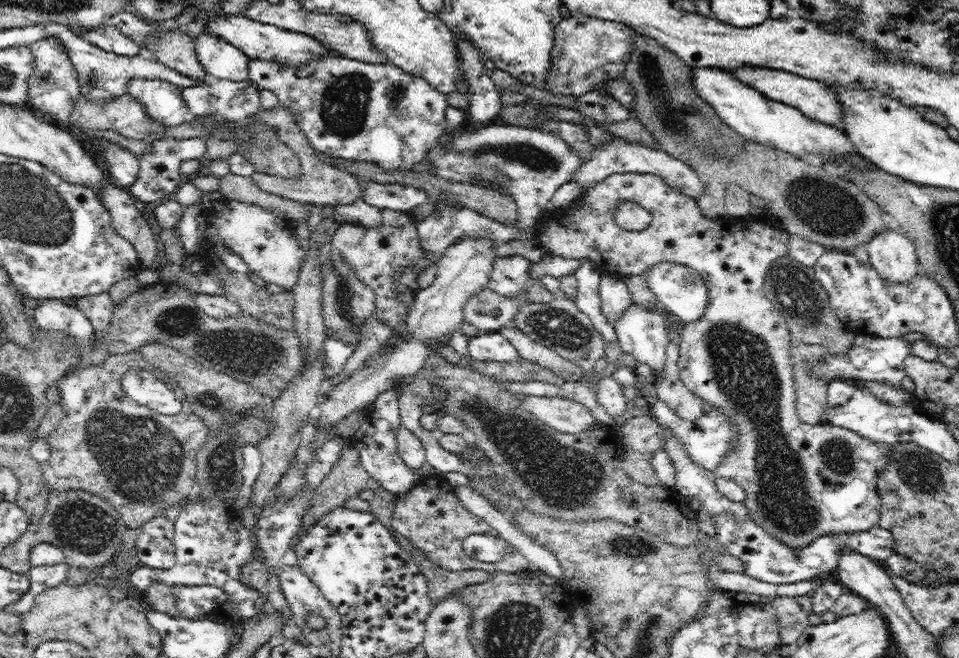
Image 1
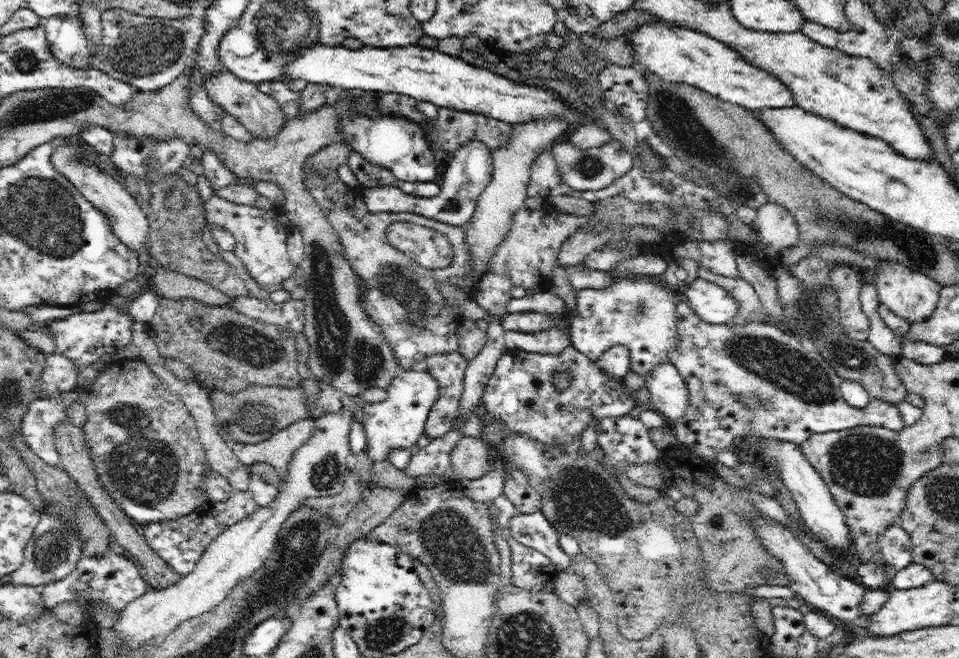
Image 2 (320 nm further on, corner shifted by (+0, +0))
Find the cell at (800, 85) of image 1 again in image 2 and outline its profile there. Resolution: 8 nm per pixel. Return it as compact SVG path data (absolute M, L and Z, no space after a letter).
M658 22L656 24L642 24L642 26L628 31L626 37L629 38L629 42L632 43L633 50L635 50L633 52L634 64L641 64L649 72L657 74L666 82L684 82L696 86L696 88L702 88L712 96L746 107L753 112L764 108L784 108L795 105L792 93L784 86L783 82L780 82L773 74L746 62L739 52L711 36L692 31L687 27L677 28L677 26Z

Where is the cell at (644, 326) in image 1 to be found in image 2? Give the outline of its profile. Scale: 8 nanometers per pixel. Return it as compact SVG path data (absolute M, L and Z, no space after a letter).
M670 362L657 367L646 378L646 386L650 391L649 401L654 404L654 410L672 420L678 420L686 414L688 385Z

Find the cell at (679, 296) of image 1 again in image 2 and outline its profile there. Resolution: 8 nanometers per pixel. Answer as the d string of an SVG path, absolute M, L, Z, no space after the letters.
M700 277L680 290L700 320L710 324L728 323L739 311L730 292Z

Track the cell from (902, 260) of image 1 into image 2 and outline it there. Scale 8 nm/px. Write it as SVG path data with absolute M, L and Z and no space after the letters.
M882 260L874 275L880 303L884 304L884 307L888 307L896 316L904 318L911 324L924 322L926 318L932 316L942 288L939 282L926 276L926 273L910 269L903 263Z

